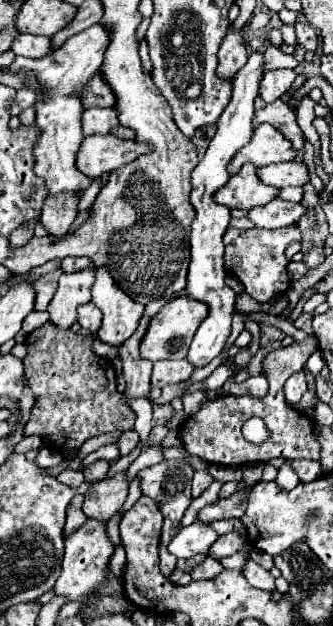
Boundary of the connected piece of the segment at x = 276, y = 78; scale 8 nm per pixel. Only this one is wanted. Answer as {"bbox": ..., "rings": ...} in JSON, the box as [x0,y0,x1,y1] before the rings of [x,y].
{"bbox":[259,69,297,103],"rings":[[[275,69],[275,71],[267,71],[261,79],[261,87],[259,87],[259,95],[263,97],[265,103],[273,103],[275,99],[279,99],[283,93],[287,93],[295,81],[297,73],[291,69]]]}

